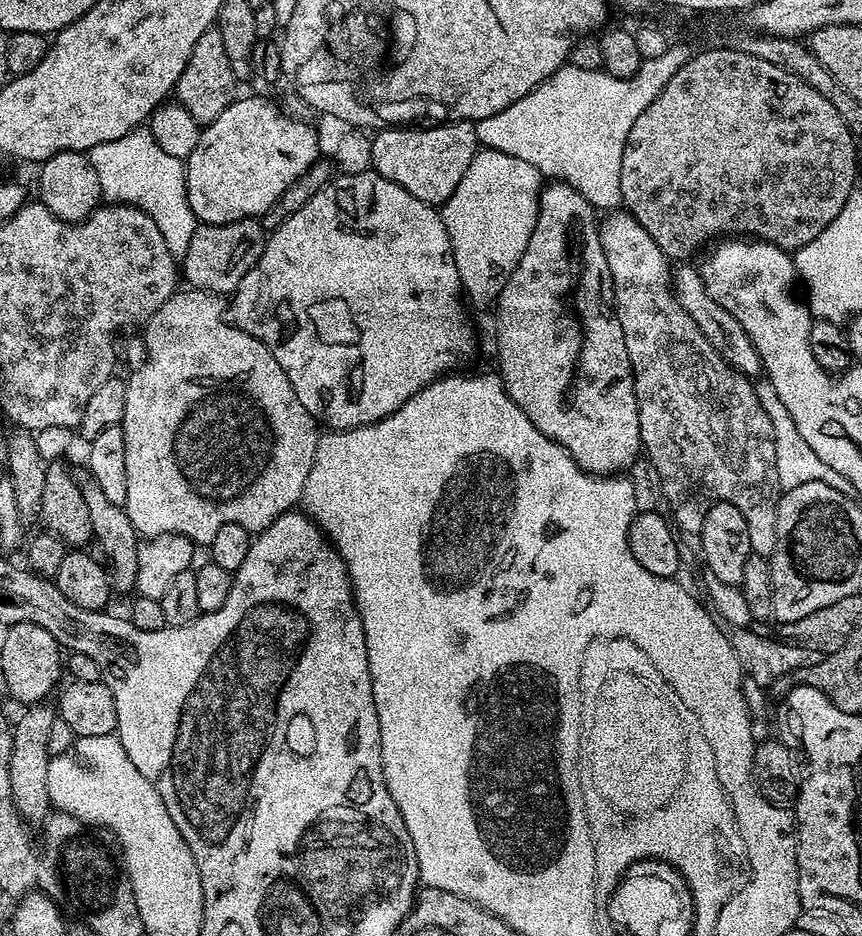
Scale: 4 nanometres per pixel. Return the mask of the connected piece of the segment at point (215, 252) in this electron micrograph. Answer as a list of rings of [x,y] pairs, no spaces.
[[[259,219],[235,220],[225,224],[200,224],[194,238],[190,238],[190,246],[186,246],[186,254],[182,261],[182,276],[189,280],[193,289],[213,294],[231,294],[246,278],[246,274],[258,262],[266,243],[266,233]]]

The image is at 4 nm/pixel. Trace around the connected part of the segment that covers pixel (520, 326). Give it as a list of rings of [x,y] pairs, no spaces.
[[[552,182],[541,191],[540,209],[536,214],[536,225],[534,234],[530,234],[530,242],[526,246],[526,254],[518,262],[514,274],[506,282],[502,294],[496,300],[494,311],[496,311],[496,360],[500,363],[498,375],[504,384],[504,388],[510,394],[510,398],[554,442],[558,442],[574,458],[574,462],[583,472],[590,472],[594,476],[610,476],[623,473],[636,460],[636,455],[641,455],[642,445],[640,443],[640,423],[638,422],[638,402],[634,390],[634,374],[630,354],[626,354],[626,338],[622,334],[622,326],[618,322],[615,311],[604,305],[606,292],[600,289],[600,283],[605,283],[608,274],[608,263],[606,254],[602,250],[600,241],[600,229],[598,227],[598,212],[592,207],[591,202],[582,196],[574,186],[563,182]]]

